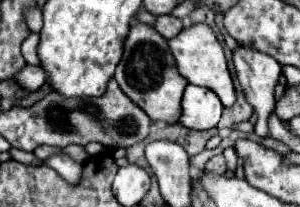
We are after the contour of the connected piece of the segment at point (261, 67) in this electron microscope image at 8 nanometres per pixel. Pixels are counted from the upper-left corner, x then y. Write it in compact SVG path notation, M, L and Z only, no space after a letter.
M239 46L235 50L233 64L245 98L257 114L255 134L259 138L269 138L267 120L275 108L275 86L281 76L281 66L271 56L245 46Z

